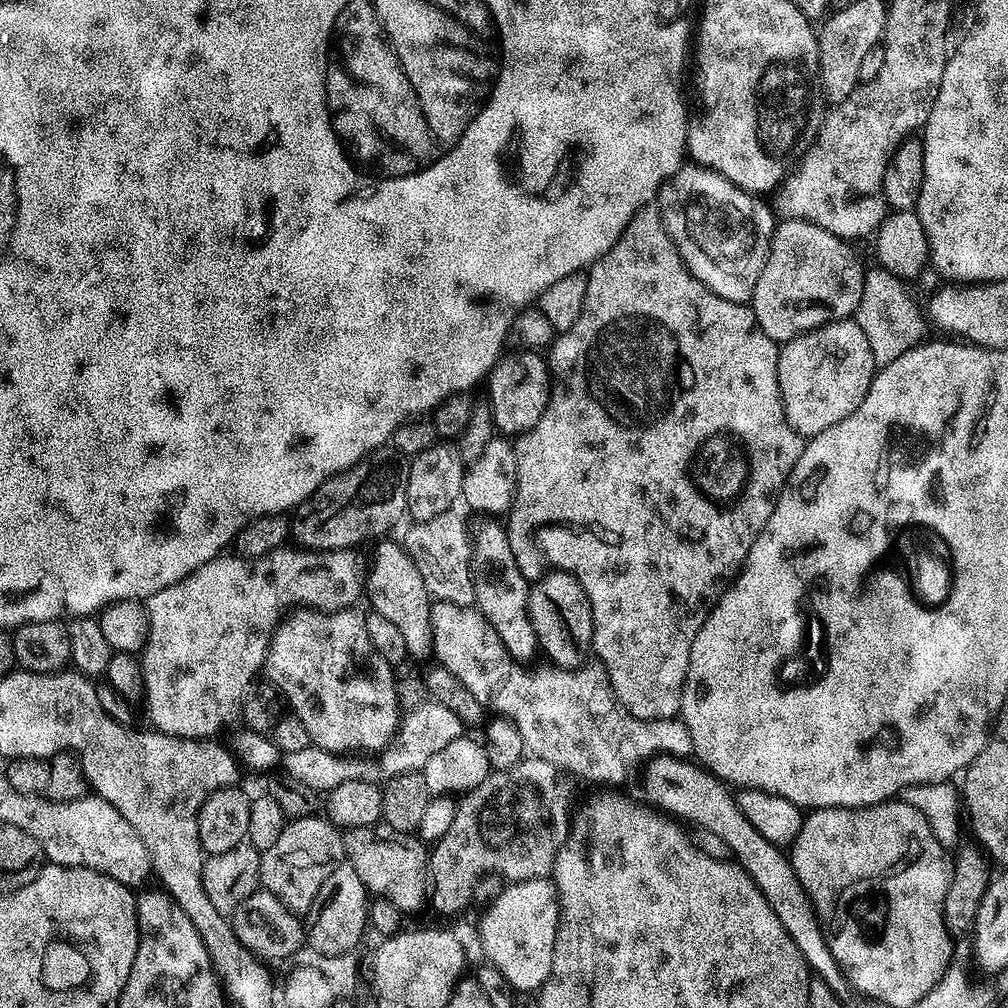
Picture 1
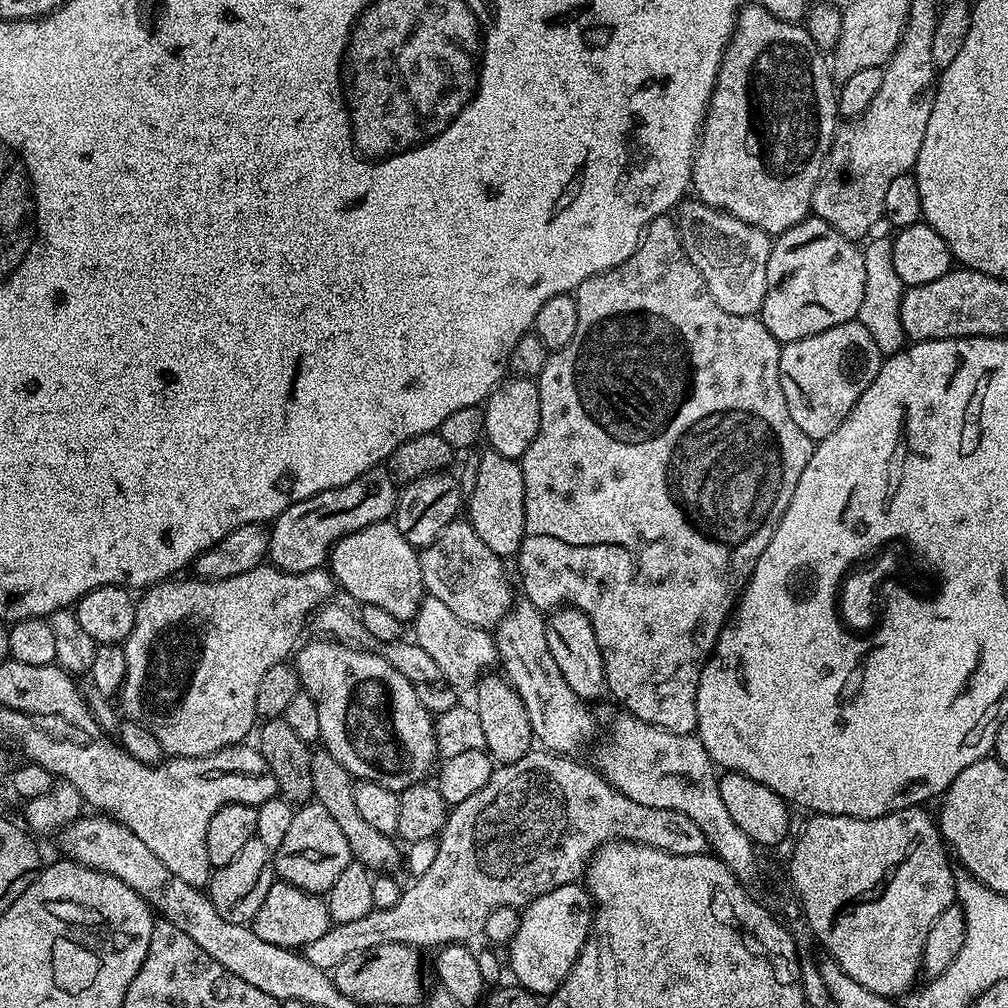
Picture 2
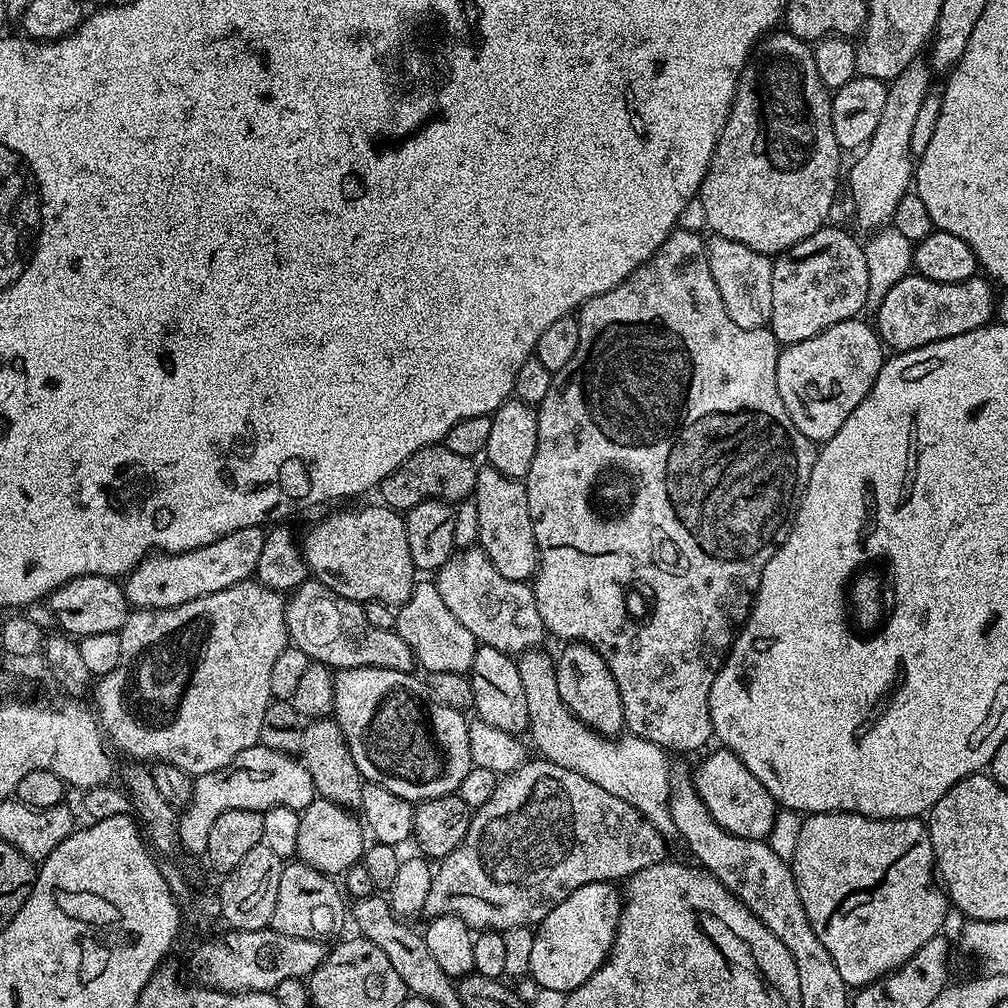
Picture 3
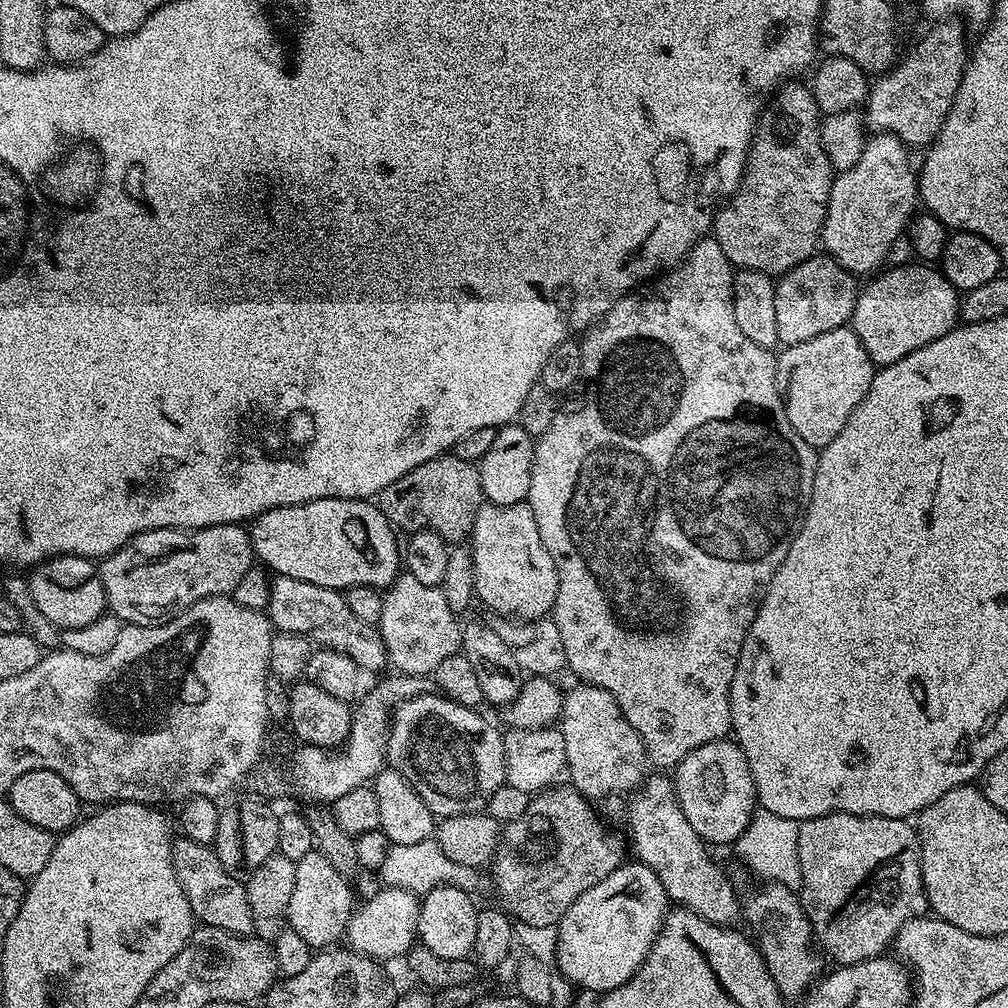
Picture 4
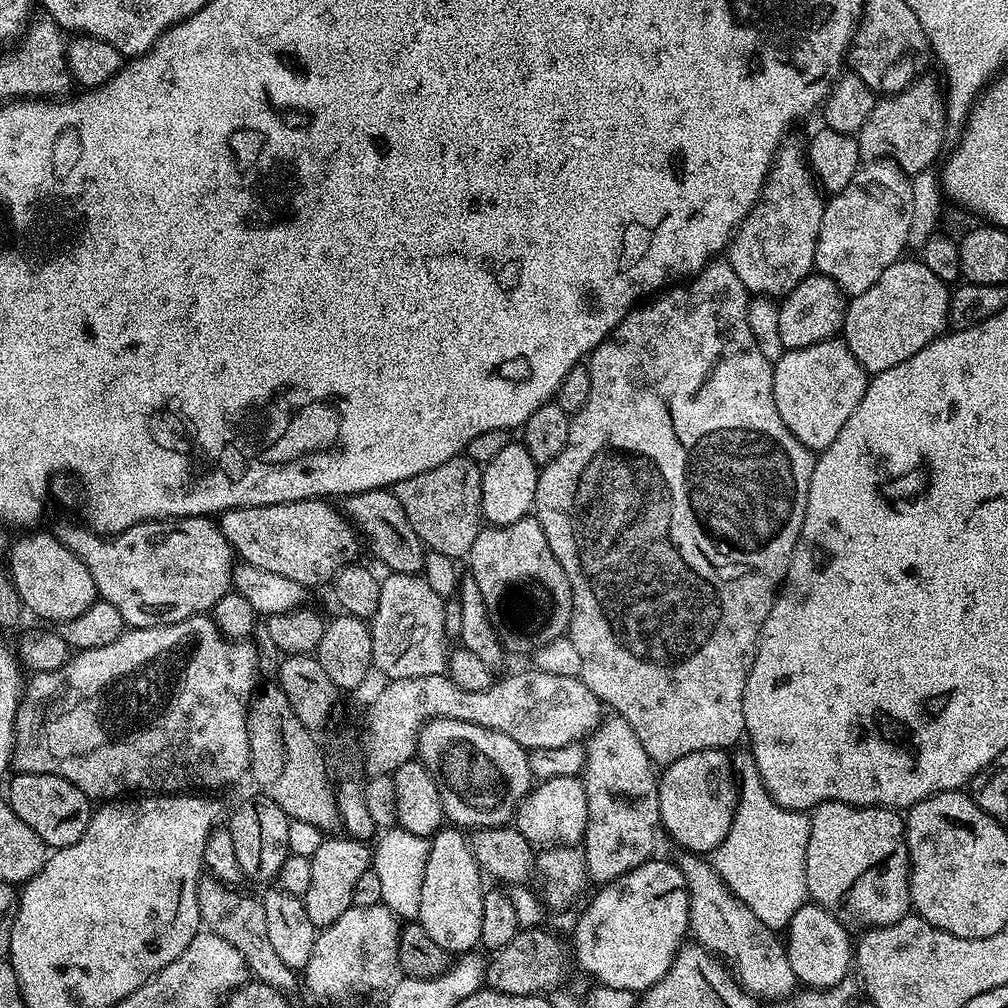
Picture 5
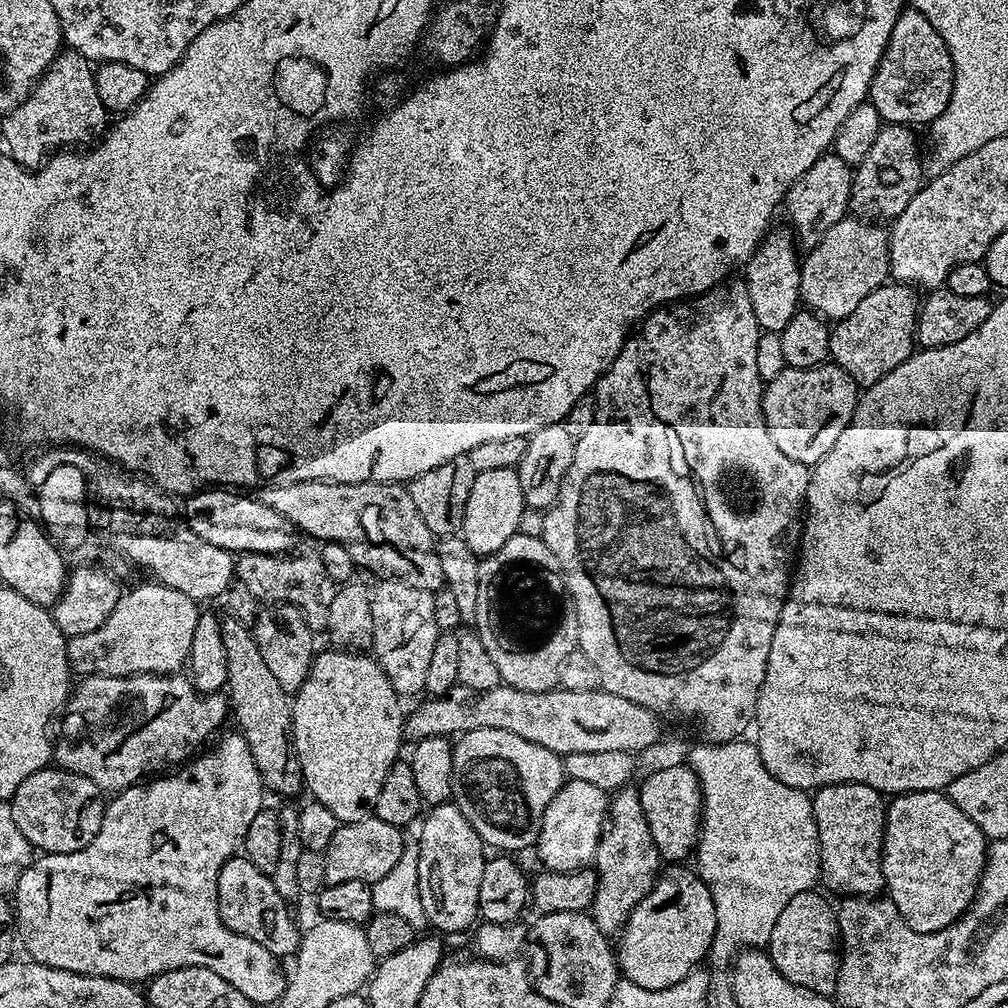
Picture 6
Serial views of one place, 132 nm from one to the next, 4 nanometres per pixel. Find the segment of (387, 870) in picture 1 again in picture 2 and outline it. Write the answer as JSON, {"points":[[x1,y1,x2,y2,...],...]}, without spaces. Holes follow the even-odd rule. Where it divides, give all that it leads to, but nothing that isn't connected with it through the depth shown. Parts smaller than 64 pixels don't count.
{"points":[[326,750,313,751,312,777,315,803,326,806,326,811,332,815,334,822,338,822,346,842,350,842,355,863,363,864,369,870,392,870,396,864,397,841,392,836,382,834,382,830,374,830,374,826,370,826,370,822,366,822,366,818,358,814,358,806,354,806,354,777,344,769,342,762,338,762]]}

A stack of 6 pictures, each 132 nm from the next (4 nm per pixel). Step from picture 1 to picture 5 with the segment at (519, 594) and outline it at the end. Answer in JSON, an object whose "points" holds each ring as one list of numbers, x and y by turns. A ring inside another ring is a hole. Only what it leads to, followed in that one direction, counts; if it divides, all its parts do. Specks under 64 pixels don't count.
{"points":[[684,854,678,863,686,878,690,906,688,927,690,936,700,947,719,958,736,977,737,984,757,1001,780,1002,797,991,798,981,788,961,788,950,783,939,750,910,724,885,720,875,707,859,696,854]]}

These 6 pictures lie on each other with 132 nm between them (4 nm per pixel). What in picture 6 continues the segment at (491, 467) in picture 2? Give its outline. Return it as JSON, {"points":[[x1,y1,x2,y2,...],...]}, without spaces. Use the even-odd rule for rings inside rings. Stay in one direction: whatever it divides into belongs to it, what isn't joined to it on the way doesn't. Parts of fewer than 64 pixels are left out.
{"points":[[521,530,515,536,511,536,498,551,489,556,483,557,480,561,480,569,478,570,478,606,476,607,476,620,479,623,484,623,481,628,478,628,478,635,482,638,482,646,486,646,487,652,490,653,490,658,494,661,494,666,498,666,498,674,501,681,508,684,512,688,518,690,526,690,527,692,551,692,557,687,560,682,560,671,566,662,566,658,570,658,572,652,577,651,580,635,578,634,578,614,576,607,572,601,572,596,569,594,568,583,563,572,558,566,558,558,554,558,554,554,550,554,550,546,546,546,546,542,539,536,531,536,527,530],[491,620,500,620,500,624,504,628,513,628,516,632,492,632,492,628,488,623]]}

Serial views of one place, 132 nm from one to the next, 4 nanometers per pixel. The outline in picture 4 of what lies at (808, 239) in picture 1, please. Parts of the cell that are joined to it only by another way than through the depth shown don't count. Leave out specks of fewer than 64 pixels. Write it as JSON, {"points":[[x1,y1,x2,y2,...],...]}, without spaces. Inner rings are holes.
{"points":[[814,254,775,281,775,321,778,322,778,340,787,346,810,342,818,334,843,328,851,321,858,295,857,277,847,272,839,262,827,254]]}

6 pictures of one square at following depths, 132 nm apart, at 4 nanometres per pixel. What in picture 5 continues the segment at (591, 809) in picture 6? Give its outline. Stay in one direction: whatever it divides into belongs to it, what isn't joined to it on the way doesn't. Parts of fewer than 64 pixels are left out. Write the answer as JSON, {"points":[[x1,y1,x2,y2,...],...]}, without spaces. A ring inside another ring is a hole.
{"points":[[575,776,550,778,539,781,524,801,514,817,514,827,534,846,552,850,557,846,576,846,584,839,588,825,588,807,583,779]]}

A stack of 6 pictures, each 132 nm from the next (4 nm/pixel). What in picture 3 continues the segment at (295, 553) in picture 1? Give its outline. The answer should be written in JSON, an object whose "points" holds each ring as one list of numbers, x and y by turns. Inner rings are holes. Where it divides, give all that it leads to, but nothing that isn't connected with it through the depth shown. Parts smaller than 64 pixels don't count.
{"points":[[249,578,230,586,226,590,218,590,214,594,206,594,194,598,190,602,182,602,182,606,173,608,138,608,129,611,126,622,120,627,119,634,122,638,122,658,120,664,110,674,99,677,95,681,96,712,108,731,108,736,128,756,133,756,136,762,159,762,173,764,183,772,195,778,202,774,210,774,210,770,218,770,226,766,239,752,252,748,260,743,260,731,262,730,262,714,266,706,271,704,274,697,270,690,270,670,278,654,289,647,288,627,286,626,286,600,283,595,266,586,262,586,259,580]]}

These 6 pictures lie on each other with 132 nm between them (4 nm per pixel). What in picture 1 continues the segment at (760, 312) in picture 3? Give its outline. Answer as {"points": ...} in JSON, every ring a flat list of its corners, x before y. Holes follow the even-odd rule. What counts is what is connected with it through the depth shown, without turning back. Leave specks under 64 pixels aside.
{"points":[[685,163,660,188,658,207,660,221,668,237,674,242,676,253,682,262,699,282,719,297,727,301,747,303,751,301,754,286,762,272,762,266,768,257,768,244,772,240,774,212,771,207,759,204,751,192,744,192,734,182,712,168,703,168,701,164]]}

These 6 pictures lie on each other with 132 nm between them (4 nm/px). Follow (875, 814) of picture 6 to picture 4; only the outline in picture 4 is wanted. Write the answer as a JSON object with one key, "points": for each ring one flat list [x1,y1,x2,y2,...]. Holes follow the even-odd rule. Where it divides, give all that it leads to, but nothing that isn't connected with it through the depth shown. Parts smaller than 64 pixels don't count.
{"points":[[831,812,825,816,819,816,813,820,805,820,800,824,798,834,798,858,800,859,800,885,798,895,804,906,804,913,812,924,812,935,830,955,837,961,837,965,857,964,863,960,869,960,875,956,887,953,890,945,895,941,898,930,908,920,915,916,923,916,929,911,928,899,924,893,922,882,922,870,920,869,920,838,915,827,912,828,907,819,895,820,894,818,882,818,881,816,855,816,845,812]]}

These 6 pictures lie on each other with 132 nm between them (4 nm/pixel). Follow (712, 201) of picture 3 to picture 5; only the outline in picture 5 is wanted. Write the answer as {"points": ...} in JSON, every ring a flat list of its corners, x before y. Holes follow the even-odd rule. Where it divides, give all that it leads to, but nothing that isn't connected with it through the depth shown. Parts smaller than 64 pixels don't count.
{"points":[[791,142,785,143,776,154,774,167,764,181,759,200,733,232,726,249,728,265,732,267,734,274,738,274,738,278,742,278,742,286,746,286,749,294,756,298,783,298,790,294,790,290,794,290,794,286,798,286,798,282,809,276,814,268,815,244,819,238,825,203,825,197,814,181,805,153,801,149,799,152]]}

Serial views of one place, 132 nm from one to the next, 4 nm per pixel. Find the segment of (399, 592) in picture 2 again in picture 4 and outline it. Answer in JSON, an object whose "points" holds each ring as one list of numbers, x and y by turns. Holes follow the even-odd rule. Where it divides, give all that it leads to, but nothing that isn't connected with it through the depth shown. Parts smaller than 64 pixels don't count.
{"points":[[331,496,275,508,251,521,250,535,255,559,269,573,314,582,314,586,337,590,370,586,386,590,402,572,402,544,399,539,396,541,397,529,380,513,379,507,368,500,343,500]]}

